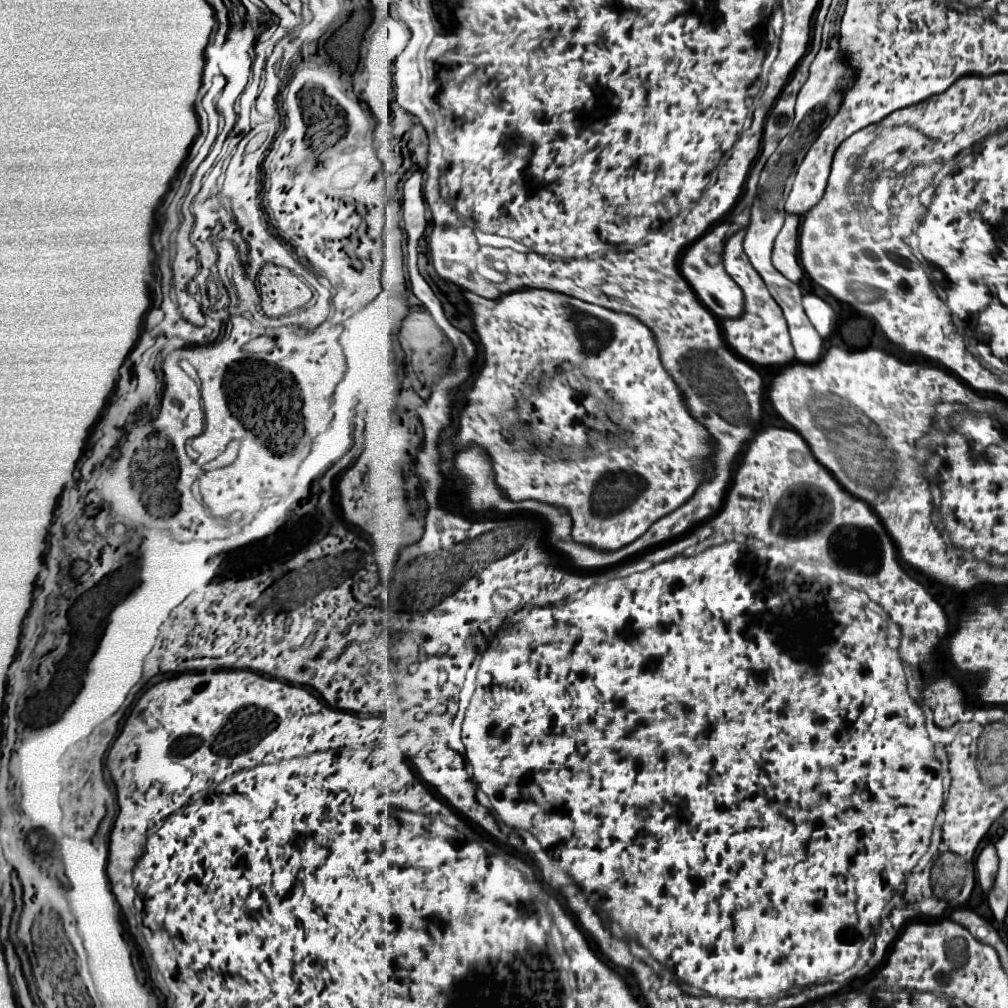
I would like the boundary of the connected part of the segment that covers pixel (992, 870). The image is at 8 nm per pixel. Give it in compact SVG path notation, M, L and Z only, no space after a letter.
M986 845L976 859L976 879L984 893L990 891L996 877L996 869L998 869L998 857L994 851L994 845Z

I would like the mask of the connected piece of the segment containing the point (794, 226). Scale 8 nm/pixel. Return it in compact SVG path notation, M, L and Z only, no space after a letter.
M786 215L772 253L774 267L778 267L778 271L782 271L782 275L794 283L800 283L806 277L806 271L802 271L802 265L798 263L798 225L800 219L796 215Z

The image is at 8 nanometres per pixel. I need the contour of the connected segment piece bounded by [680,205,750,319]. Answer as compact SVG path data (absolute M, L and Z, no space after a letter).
M738 205L722 223L712 227L702 239L698 239L690 249L686 249L682 263L680 263L680 271L688 279L688 283L696 291L696 295L720 319L738 319L744 311L742 289L738 287L738 283L734 283L734 279L730 279L730 275L722 267L722 247L726 245L726 239L730 239L730 235L748 227L748 219L750 219L750 211L742 205Z

